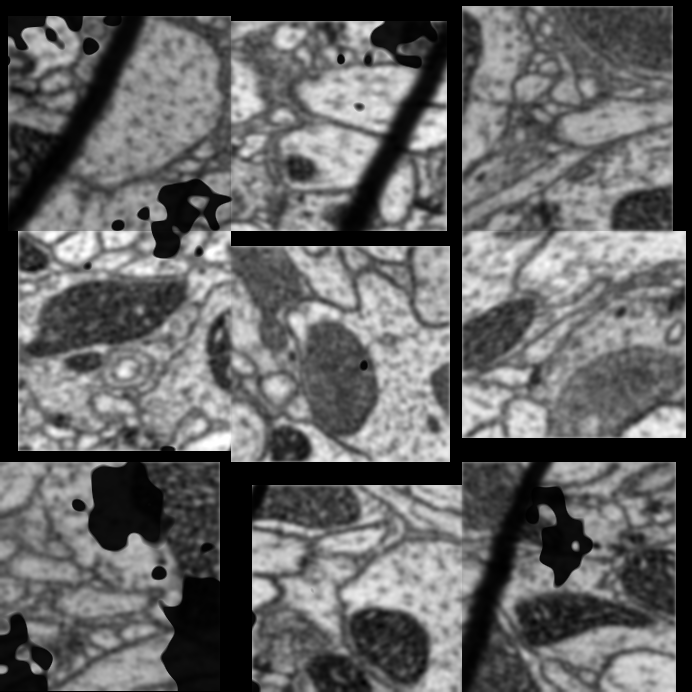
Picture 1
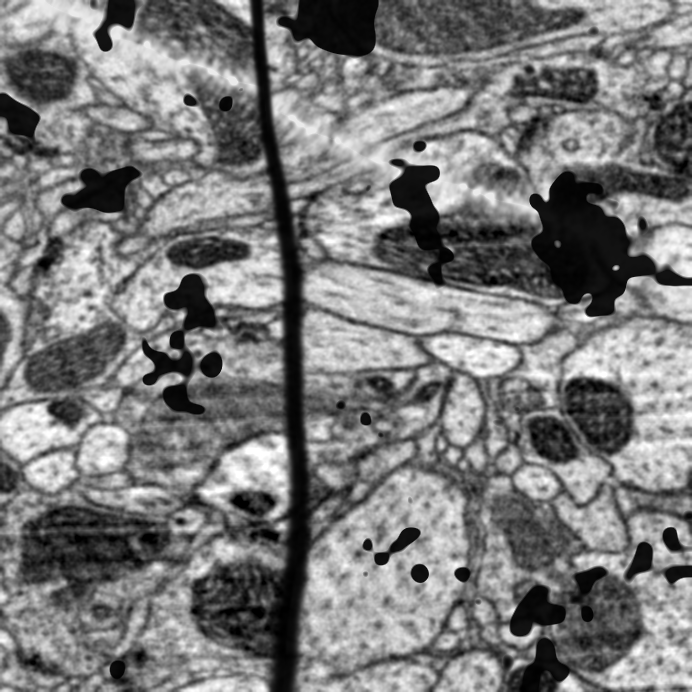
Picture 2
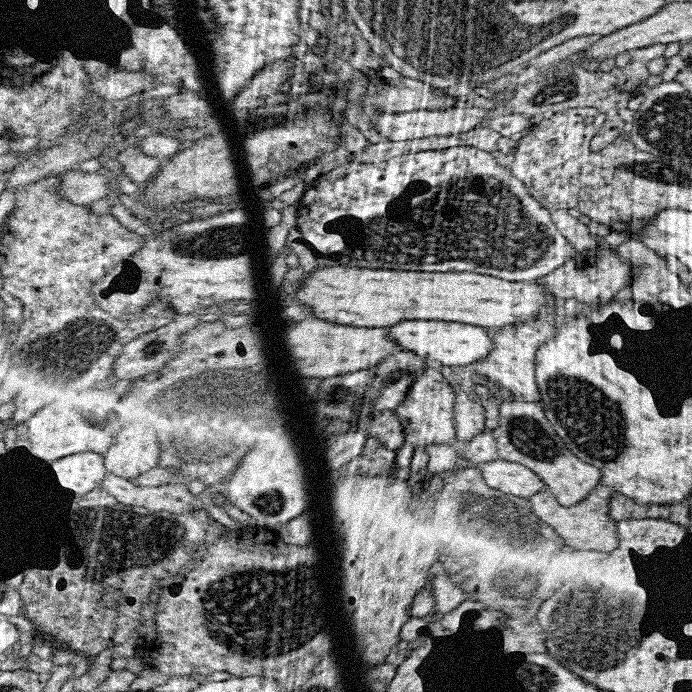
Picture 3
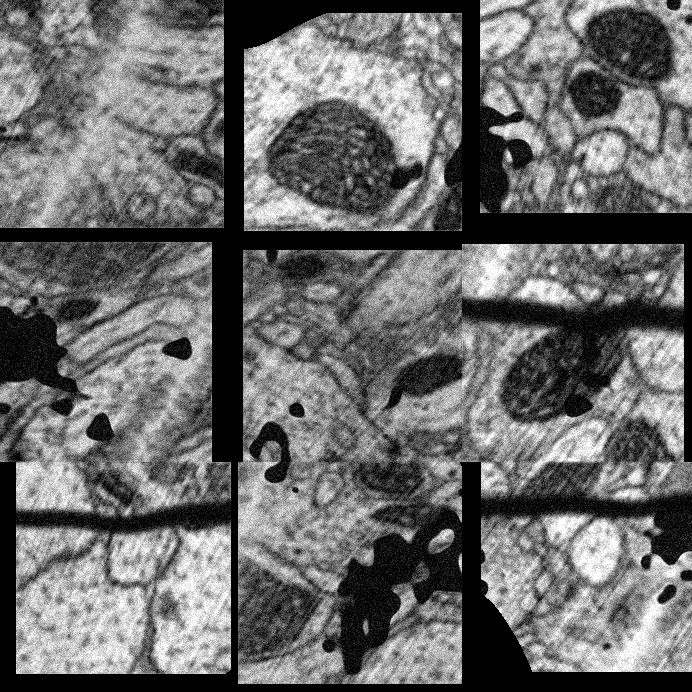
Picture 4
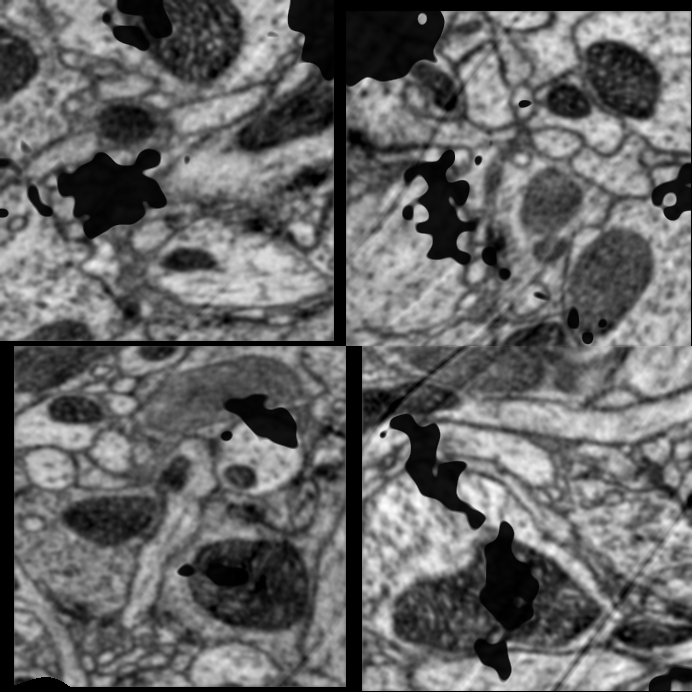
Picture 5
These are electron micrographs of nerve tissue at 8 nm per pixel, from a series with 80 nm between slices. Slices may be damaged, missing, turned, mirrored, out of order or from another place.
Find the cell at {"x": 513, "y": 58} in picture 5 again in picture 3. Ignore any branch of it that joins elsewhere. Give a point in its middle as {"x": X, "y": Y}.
{"x": 470, "y": 414}

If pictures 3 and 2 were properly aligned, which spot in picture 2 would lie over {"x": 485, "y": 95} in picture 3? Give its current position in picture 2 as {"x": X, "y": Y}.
{"x": 485, "y": 73}

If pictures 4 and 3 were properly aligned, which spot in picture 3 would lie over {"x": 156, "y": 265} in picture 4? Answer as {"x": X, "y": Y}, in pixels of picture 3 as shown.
{"x": 507, "y": 73}

